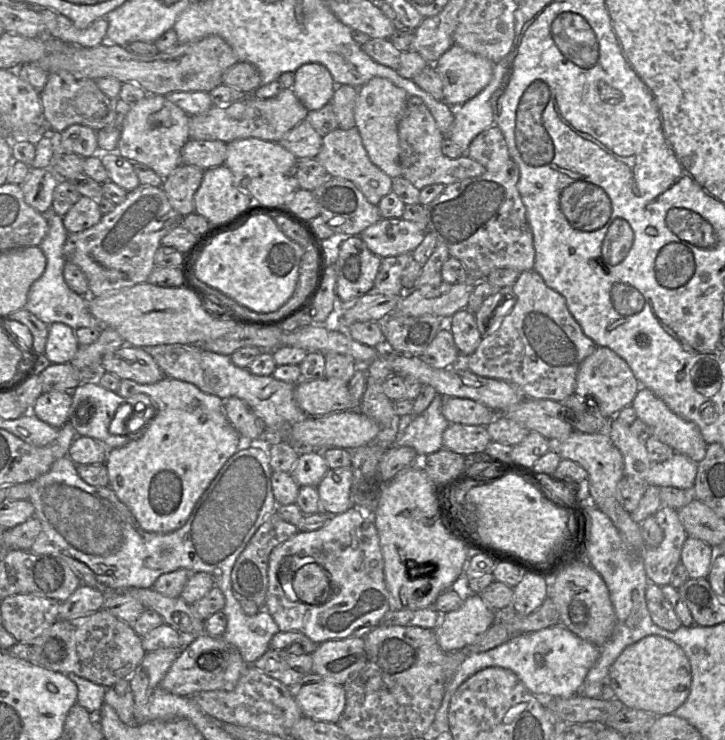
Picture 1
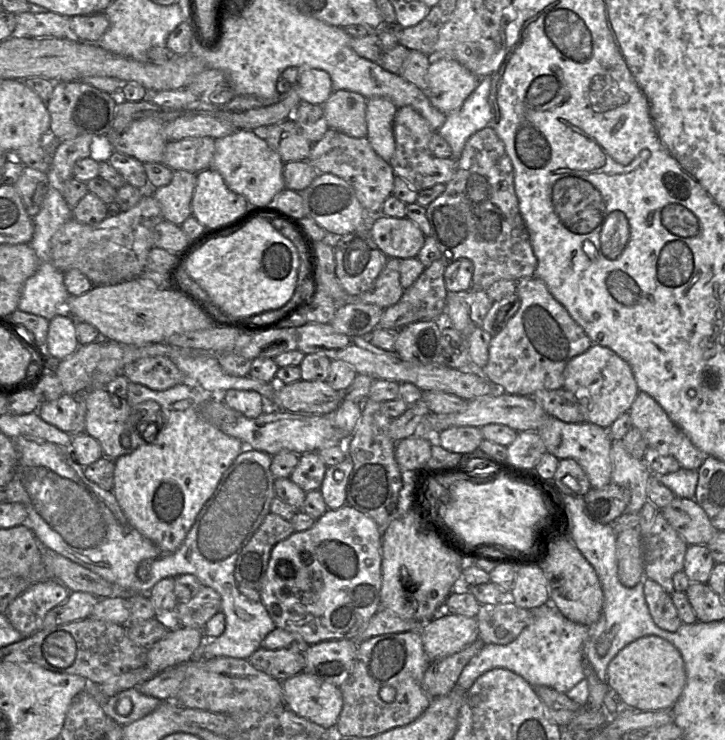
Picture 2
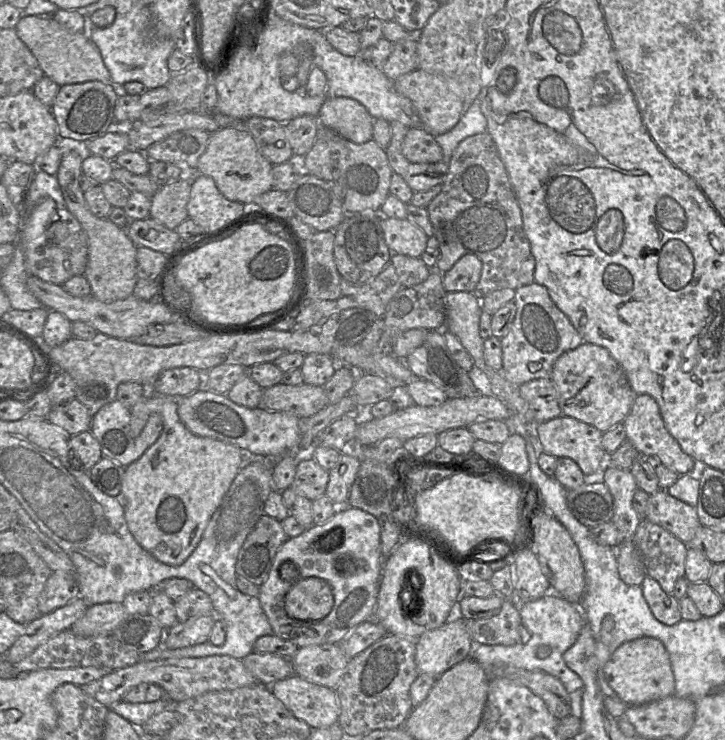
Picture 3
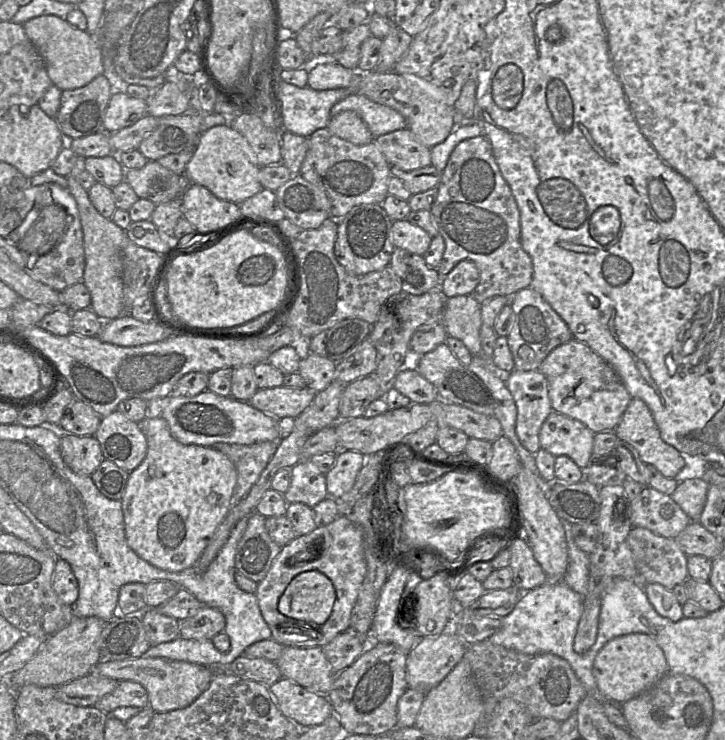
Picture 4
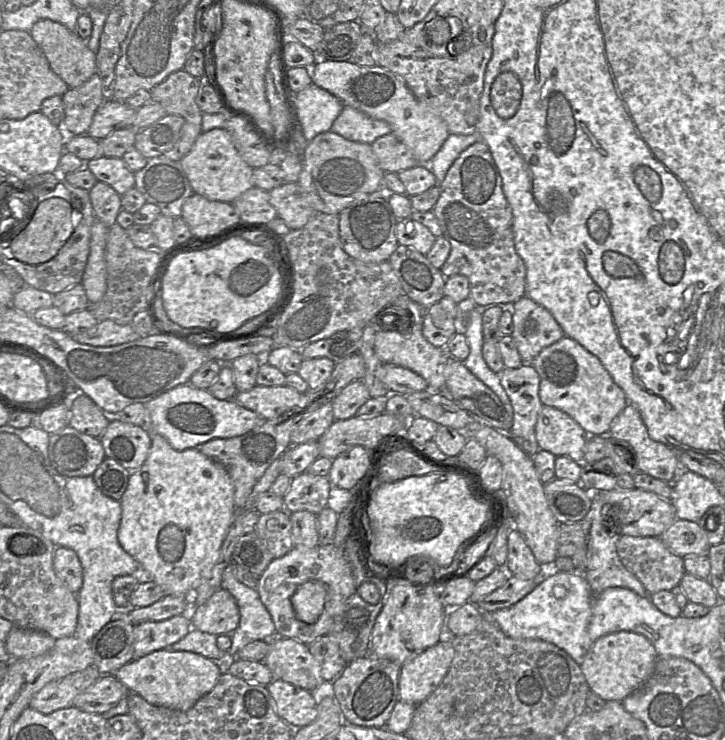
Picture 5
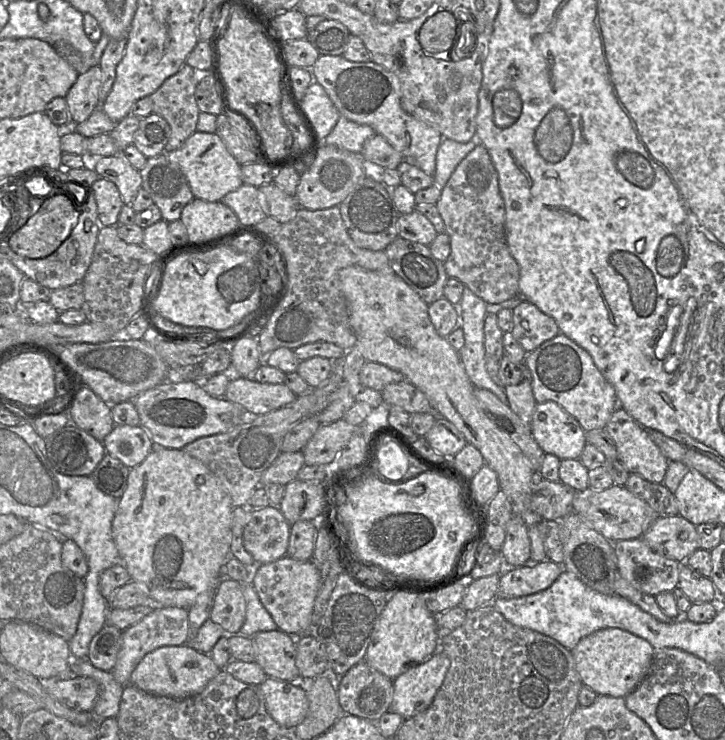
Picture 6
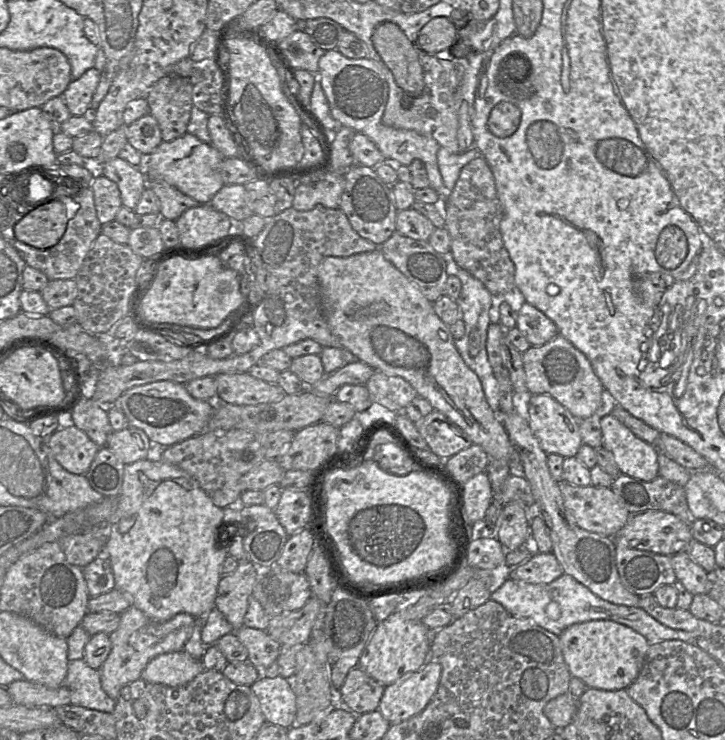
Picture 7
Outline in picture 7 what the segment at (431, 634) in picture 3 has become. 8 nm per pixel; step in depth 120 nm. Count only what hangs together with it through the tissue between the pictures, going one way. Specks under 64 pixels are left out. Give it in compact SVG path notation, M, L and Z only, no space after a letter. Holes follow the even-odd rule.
M429 660L418 671L404 674L385 686L378 710L390 724L420 713L436 693L441 673L441 664Z

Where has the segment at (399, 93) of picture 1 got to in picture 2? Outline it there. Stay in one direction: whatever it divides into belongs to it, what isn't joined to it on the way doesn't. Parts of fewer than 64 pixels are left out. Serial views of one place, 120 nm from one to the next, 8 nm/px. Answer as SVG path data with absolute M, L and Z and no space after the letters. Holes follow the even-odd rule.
M367 99L367 139L374 151L386 162L390 162L395 151L394 118L398 108L388 99Z

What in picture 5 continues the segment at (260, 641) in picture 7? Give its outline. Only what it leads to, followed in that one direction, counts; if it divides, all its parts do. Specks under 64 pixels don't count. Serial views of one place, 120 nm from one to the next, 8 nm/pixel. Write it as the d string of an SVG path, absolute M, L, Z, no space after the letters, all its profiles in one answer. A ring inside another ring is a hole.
M276 637L263 660L274 679L280 679L308 691L314 691L324 681L320 666L310 653L308 645L297 640Z

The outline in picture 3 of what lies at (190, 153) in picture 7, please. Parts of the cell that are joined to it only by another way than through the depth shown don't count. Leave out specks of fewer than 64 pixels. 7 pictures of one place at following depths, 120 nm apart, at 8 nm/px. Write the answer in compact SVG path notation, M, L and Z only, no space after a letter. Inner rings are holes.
M242 122L211 133L207 148L200 156L195 170L187 172L210 176L227 199L248 206L252 205L256 196L273 189L272 167L273 164L261 154Z

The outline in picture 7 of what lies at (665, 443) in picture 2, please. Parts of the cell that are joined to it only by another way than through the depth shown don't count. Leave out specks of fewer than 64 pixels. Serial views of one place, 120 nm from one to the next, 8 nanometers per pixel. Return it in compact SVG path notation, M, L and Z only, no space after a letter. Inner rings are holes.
M609 401L599 416L603 434L602 446L610 451L622 474L643 481L652 481L659 476L658 449L638 438L611 412Z

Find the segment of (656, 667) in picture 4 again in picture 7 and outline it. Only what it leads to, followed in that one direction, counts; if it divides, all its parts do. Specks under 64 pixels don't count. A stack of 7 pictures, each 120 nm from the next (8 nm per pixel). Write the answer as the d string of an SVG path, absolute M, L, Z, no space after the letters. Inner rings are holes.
M611 620L572 624L559 638L571 675L581 679L588 688L609 691L626 689L636 679L650 647L644 636L624 624Z

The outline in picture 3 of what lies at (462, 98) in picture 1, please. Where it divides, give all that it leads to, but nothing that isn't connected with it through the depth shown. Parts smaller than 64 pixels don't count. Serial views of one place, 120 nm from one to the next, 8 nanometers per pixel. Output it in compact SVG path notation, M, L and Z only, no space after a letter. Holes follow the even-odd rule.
M415 69L396 78L393 83L396 91L409 98L413 103L419 116L420 125L434 136L452 129L466 109L462 100L462 87L453 78Z

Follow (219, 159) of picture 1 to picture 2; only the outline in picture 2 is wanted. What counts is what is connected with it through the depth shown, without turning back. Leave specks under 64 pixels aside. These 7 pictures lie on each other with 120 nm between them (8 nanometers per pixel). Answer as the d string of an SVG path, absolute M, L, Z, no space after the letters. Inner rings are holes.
M209 136L169 141L162 163L174 171L186 170L197 174L211 168L214 152L215 139Z

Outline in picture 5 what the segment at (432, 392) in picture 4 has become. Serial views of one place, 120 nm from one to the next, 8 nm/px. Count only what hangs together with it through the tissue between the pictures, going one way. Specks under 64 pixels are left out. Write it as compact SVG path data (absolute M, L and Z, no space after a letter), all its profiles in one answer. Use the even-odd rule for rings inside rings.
M382 364L376 376L388 388L390 393L408 395L413 392L428 390L427 381L414 371L392 364Z

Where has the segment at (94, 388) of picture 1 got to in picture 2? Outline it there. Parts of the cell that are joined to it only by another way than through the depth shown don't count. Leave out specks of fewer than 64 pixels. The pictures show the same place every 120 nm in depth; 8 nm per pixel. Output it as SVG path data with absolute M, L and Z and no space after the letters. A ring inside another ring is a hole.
M99 388L85 392L85 403L87 407L85 433L97 440L103 449L104 457L113 461L132 453L141 445L152 443L163 425L161 407L152 400L130 407L126 399L109 393L106 388ZM122 435L130 436L129 448L120 444Z

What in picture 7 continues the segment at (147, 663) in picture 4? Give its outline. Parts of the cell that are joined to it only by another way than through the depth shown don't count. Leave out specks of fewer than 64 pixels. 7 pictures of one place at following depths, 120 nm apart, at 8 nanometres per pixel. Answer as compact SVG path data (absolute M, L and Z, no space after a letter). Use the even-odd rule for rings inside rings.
M185 650L164 653L153 658L142 672L141 679L170 687L189 683L204 671L201 659L196 659Z

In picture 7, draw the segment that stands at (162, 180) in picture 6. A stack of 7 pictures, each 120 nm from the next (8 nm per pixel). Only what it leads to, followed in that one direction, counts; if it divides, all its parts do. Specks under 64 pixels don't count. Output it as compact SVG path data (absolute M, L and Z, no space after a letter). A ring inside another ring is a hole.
M149 181L149 187L160 200L162 219L176 221L184 211L200 205L199 202L164 181Z

